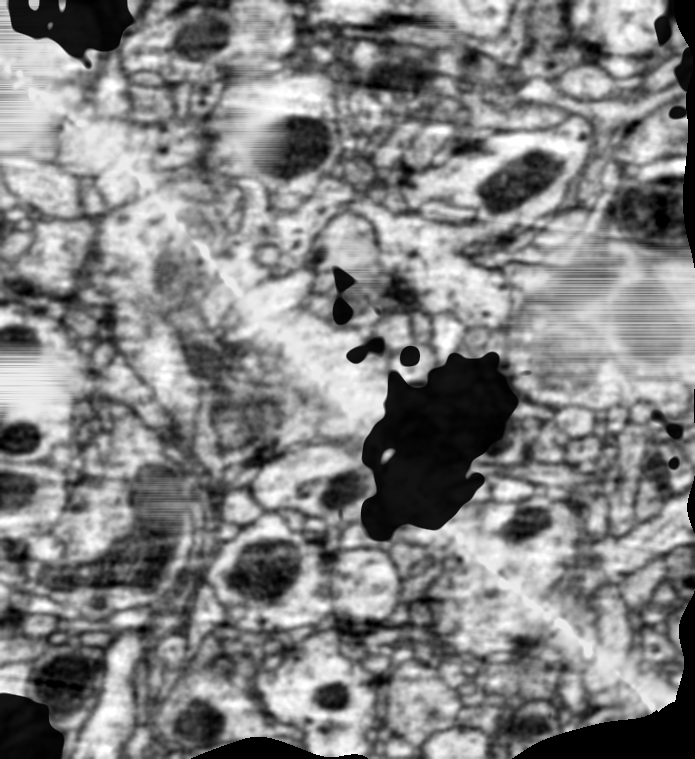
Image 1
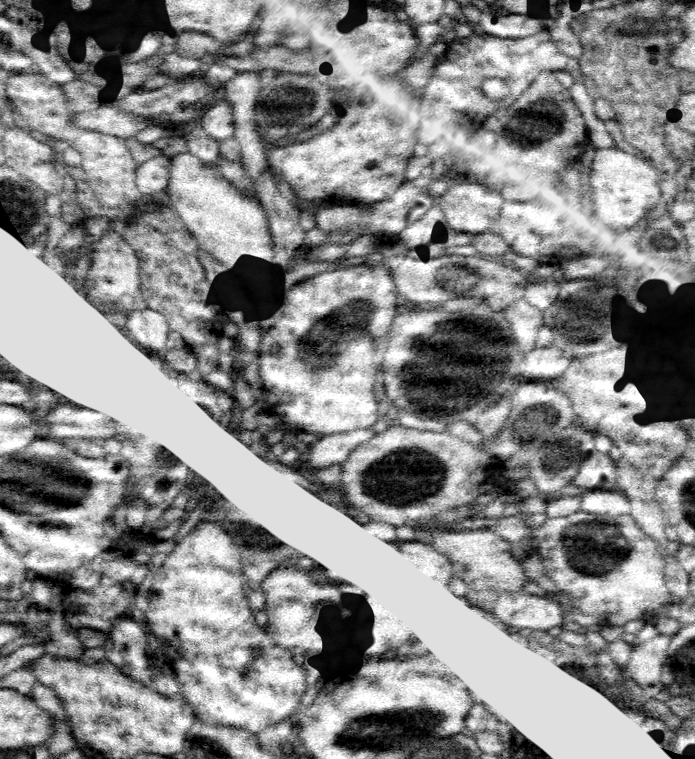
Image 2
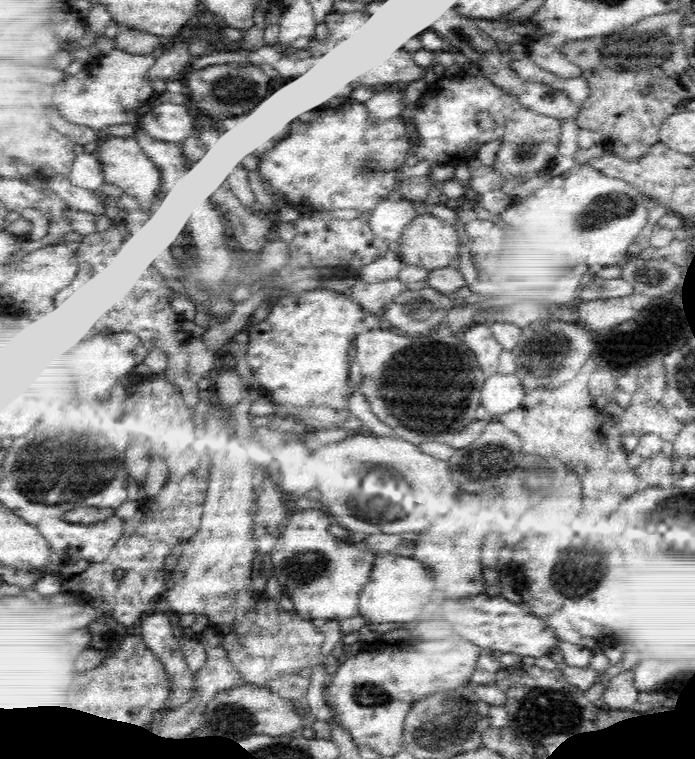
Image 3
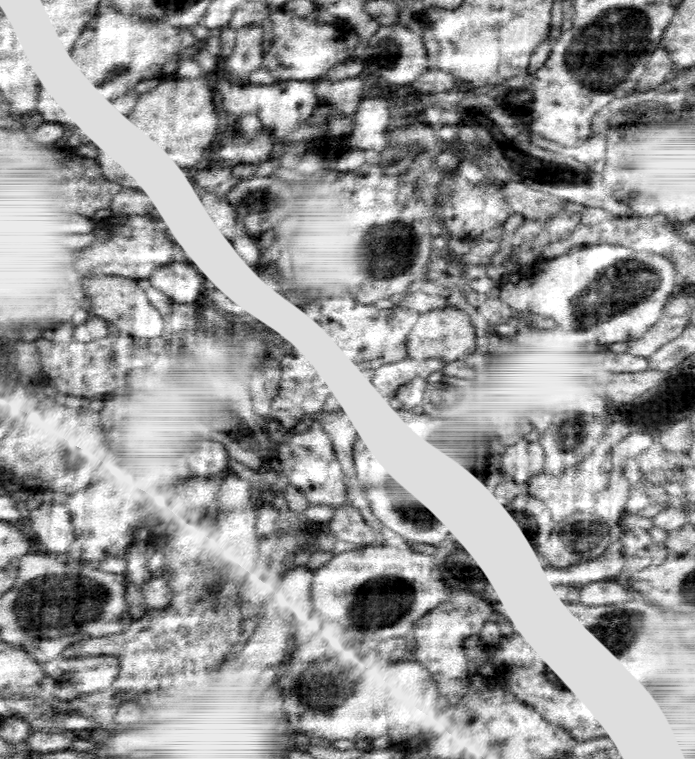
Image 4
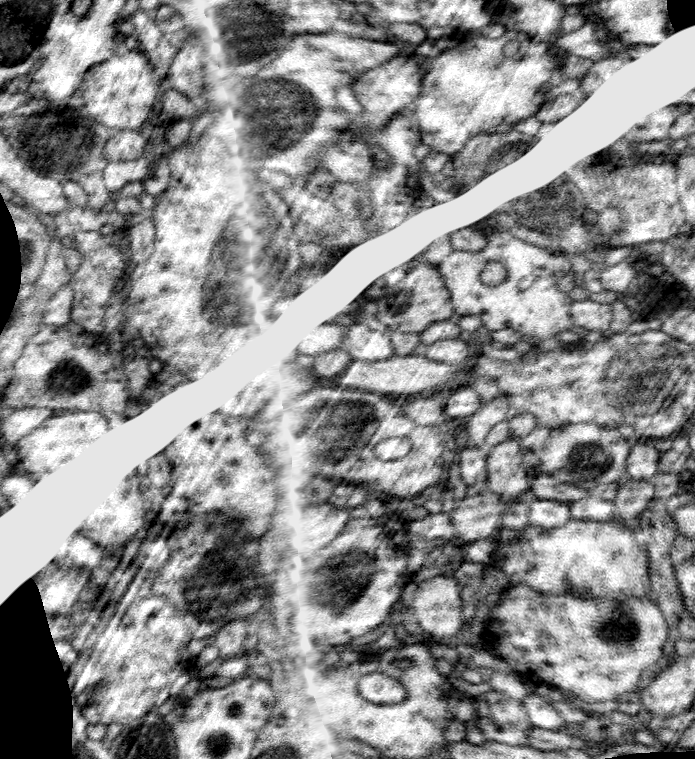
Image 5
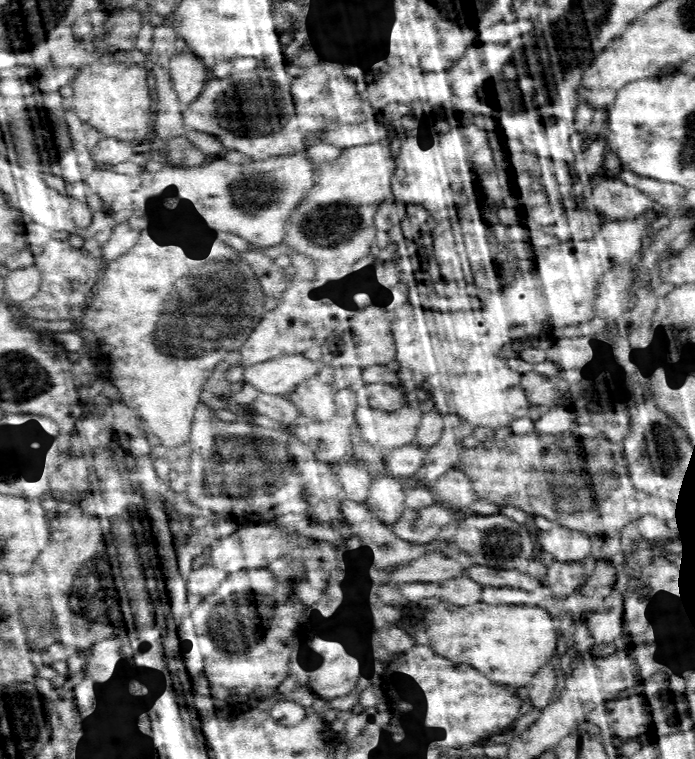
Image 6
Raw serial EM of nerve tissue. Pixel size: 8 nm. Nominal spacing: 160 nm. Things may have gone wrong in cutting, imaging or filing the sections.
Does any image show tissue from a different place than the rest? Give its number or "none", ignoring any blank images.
none

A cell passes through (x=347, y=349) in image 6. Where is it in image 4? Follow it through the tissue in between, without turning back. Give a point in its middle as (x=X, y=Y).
(x=448, y=334)

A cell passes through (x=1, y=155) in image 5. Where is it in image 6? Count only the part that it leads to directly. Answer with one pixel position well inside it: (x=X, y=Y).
(x=61, y=213)

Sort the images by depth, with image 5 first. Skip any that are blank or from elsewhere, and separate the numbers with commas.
5, 6, 1, 4, 3, 2

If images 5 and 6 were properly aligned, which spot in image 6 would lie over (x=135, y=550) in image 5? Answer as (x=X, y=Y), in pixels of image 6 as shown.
(x=34, y=521)

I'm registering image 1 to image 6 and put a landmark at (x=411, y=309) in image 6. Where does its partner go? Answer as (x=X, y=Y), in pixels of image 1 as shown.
(x=381, y=216)

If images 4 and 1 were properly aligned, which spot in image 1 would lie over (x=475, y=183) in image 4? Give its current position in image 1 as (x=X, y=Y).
(x=375, y=81)

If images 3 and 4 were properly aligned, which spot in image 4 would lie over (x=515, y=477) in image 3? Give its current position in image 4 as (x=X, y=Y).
(x=554, y=542)

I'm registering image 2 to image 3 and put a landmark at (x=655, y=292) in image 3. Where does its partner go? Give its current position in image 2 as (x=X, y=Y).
(x=676, y=262)

